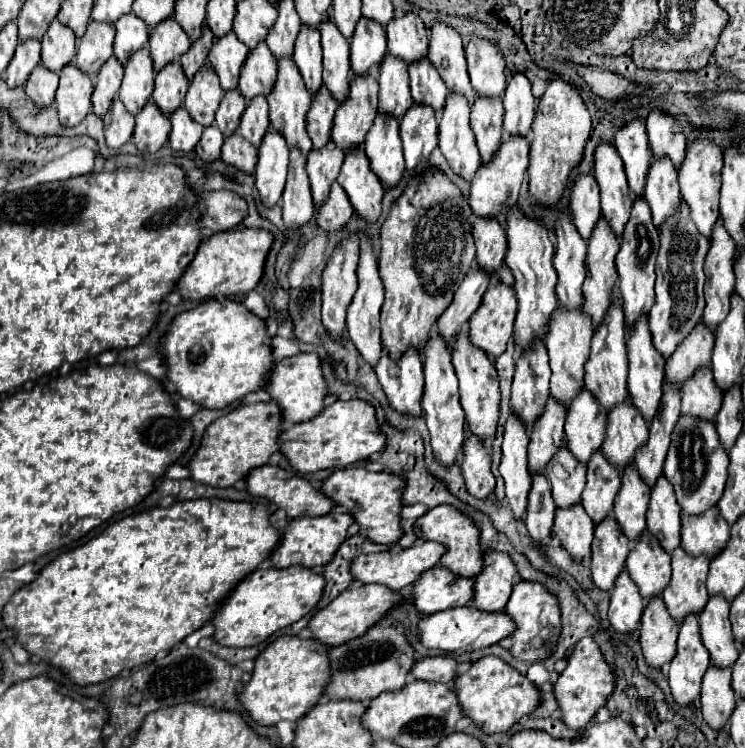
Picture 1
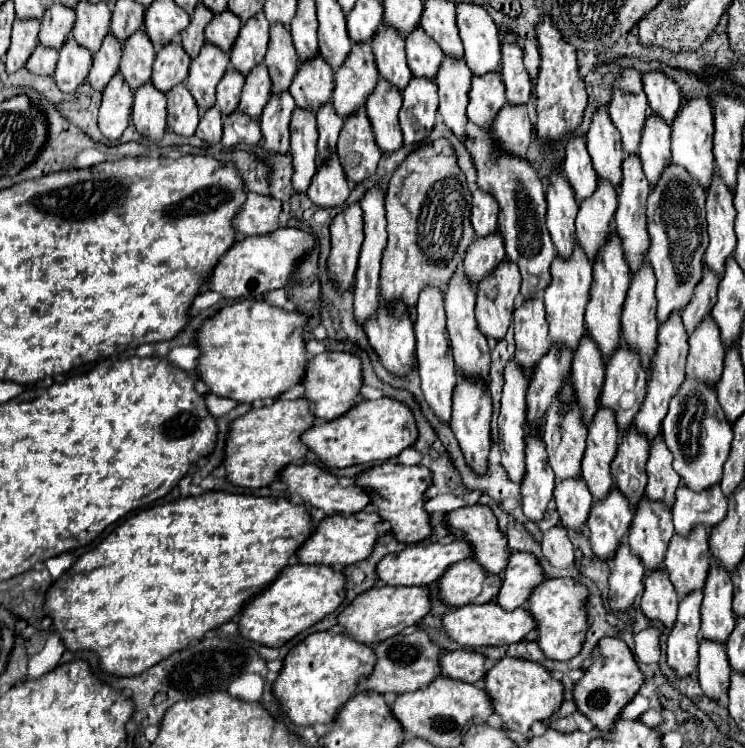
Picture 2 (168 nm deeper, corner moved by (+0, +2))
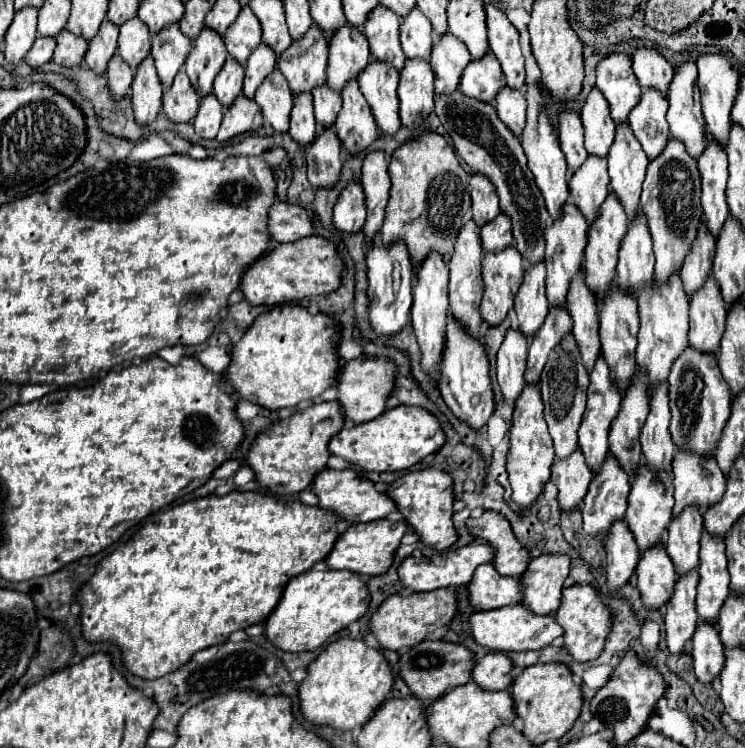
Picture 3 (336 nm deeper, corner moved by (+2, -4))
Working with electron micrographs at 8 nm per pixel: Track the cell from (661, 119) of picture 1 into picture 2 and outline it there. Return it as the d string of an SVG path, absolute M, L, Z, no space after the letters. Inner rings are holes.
M660 72L644 74L644 92L648 96L650 110L660 116L666 124L672 124L680 112L682 96L678 86Z

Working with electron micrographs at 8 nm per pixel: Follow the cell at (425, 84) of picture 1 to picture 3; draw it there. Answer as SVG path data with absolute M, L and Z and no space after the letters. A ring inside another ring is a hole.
M418 8L410 10L410 14L406 14L402 18L400 42L402 42L402 50L404 50L406 58L430 60L432 24Z

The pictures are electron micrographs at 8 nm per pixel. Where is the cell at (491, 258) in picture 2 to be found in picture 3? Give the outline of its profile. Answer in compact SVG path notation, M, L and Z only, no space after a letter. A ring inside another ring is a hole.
M500 212L494 220L486 222L480 230L484 252L498 252L512 244L512 222L510 216Z

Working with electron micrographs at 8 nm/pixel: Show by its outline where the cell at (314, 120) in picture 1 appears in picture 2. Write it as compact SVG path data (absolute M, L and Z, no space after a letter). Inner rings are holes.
M320 56L312 64L302 64L296 80L292 80L290 94L298 108L318 112L324 104L332 100L334 92L334 72L324 64Z

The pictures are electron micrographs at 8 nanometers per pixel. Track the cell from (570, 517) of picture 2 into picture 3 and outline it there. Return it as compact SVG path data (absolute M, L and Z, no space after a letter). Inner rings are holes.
M574 450L564 460L556 460L552 464L552 476L550 480L558 486L558 502L562 510L574 510L580 506L582 498L588 492L588 484L592 480L594 472L584 460L582 450Z

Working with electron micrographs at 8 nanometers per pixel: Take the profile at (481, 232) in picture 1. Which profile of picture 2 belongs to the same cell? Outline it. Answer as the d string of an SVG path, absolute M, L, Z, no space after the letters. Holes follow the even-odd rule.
M474 192L474 202L472 202L472 226L476 236L484 238L488 234L498 232L498 204L492 200L492 196L484 192Z

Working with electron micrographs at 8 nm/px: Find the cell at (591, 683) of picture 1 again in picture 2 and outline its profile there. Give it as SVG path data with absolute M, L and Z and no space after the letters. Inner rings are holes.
M602 638L592 656L592 664L584 670L584 676L574 684L574 702L576 708L600 730L610 730L622 710L642 684L642 672L620 638Z

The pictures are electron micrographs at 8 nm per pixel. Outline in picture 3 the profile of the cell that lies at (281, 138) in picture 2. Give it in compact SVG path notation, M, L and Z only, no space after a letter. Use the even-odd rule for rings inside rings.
M274 70L268 78L264 78L262 86L258 86L256 90L254 100L260 104L266 124L270 124L276 132L288 132L292 92L280 70Z

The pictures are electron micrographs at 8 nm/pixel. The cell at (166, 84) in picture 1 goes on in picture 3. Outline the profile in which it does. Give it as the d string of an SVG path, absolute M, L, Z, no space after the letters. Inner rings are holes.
M170 24L158 34L152 34L152 56L164 88L170 86L190 50L192 40L180 32L178 24Z

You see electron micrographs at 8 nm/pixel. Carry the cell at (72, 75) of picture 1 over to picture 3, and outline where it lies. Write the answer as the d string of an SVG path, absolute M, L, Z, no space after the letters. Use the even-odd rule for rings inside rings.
M62 30L56 36L56 50L54 50L52 60L60 66L72 68L84 60L86 50L88 50L88 42L82 36L76 36L76 34L70 34L68 30Z

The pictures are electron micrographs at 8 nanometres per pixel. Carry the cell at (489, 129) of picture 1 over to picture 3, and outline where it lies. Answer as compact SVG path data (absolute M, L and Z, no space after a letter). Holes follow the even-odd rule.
M490 52L478 60L470 60L460 78L460 90L464 94L490 104L494 102L502 84L504 84L502 68L498 66L498 60Z

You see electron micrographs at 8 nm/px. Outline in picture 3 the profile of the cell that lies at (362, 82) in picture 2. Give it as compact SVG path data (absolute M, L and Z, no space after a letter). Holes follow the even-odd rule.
M340 26L330 38L330 58L328 58L328 84L332 90L342 90L342 86L360 74L370 62L370 50L366 36L354 26Z

